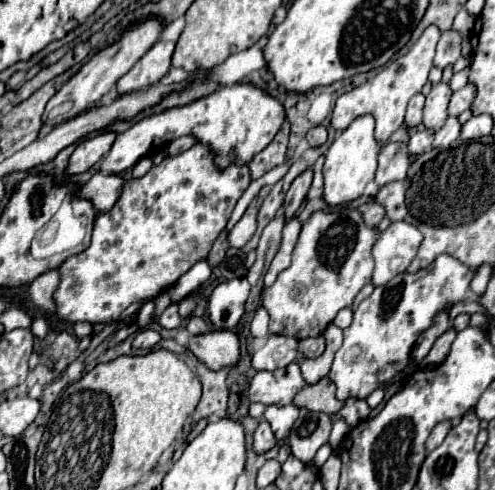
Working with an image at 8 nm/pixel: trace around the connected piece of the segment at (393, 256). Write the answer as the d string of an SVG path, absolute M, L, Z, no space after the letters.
M406 221L390 223L390 227L380 233L372 247L372 257L376 263L372 283L376 287L386 285L392 277L404 273L416 257L420 243L422 233L414 225Z

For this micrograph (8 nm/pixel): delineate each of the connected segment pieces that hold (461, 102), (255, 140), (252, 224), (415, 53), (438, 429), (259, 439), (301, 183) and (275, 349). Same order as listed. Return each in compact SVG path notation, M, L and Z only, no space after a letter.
M468 83L464 89L460 89L460 91L456 91L456 93L452 95L452 99L450 99L450 107L448 107L448 113L454 115L454 117L458 117L462 111L470 109L474 97L476 97L476 87L474 87L472 83Z
M236 83L220 87L216 93L202 101L194 101L178 109L168 109L164 113L134 123L128 131L116 137L112 149L106 157L102 157L98 169L110 175L120 175L132 169L142 157L166 149L170 141L182 135L196 135L200 143L210 145L212 153L216 153L216 165L222 169L230 163L250 163L254 153L262 151L274 139L282 123L284 107L278 103L278 99L274 99L252 83Z
M250 205L250 207L246 209L246 213L242 215L242 219L234 225L234 229L232 229L230 235L228 235L228 241L230 241L232 247L240 249L240 247L244 247L244 245L250 241L250 237L252 237L254 231L256 231L256 215L258 215L258 211Z
M432 25L428 27L422 37L418 39L418 43L400 59L392 61L390 65L386 65L374 79L372 83L364 83L360 87L354 87L352 91L340 95L336 99L336 107L332 113L332 127L336 131L344 131L354 119L358 119L360 115L374 115L376 119L376 141L382 143L386 141L396 129L402 127L404 123L404 111L408 101L420 93L420 89L424 87L424 83L428 81L428 73L432 69L432 59L434 59L434 51L436 51L436 43L438 43L440 31Z
M442 421L442 423L438 423L438 425L432 429L432 433L430 433L428 441L426 441L426 449L428 449L428 451L436 449L436 447L444 441L444 437L448 435L450 427L452 427L452 421Z
M262 419L260 425L258 425L258 429L256 429L256 433L254 433L254 451L256 453L266 453L274 445L276 445L276 437L274 437L270 425Z
M312 169L304 171L290 185L290 189L286 193L286 199L284 199L284 217L286 217L286 221L290 221L296 215L296 211L300 209L300 205L304 203L304 197L310 189L310 183L312 183Z
M270 335L266 345L254 353L252 367L256 371L262 371L262 369L274 371L294 363L296 355L298 355L298 341L294 337Z

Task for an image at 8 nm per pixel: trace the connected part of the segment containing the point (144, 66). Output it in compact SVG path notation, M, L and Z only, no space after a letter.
M156 41L146 51L146 55L116 83L118 95L126 95L140 87L158 83L170 69L174 45L176 43L172 43L172 41Z

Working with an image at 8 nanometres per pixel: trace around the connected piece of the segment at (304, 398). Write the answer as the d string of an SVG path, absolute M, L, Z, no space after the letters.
M324 377L322 381L318 381L318 385L306 385L302 393L294 397L294 405L306 407L308 411L322 411L334 415L344 407L344 401L338 401L334 393L334 383L328 377Z

